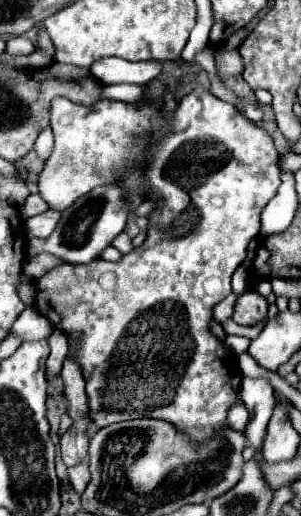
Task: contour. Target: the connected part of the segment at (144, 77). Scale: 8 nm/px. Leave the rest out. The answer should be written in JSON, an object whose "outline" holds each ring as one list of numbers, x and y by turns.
{"outline":[[105,58,91,66,101,84,147,84,159,74,159,62,129,62,121,58]]}

